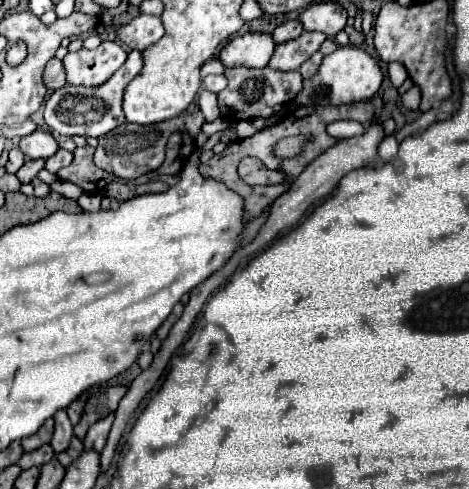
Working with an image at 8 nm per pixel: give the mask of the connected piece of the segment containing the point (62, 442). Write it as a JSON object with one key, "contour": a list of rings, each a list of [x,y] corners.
{"contour":[[[57,410],[53,418],[55,418],[55,432],[51,438],[51,446],[55,452],[61,452],[69,446],[69,440],[73,436],[73,428],[71,428],[71,422],[69,422],[69,416],[65,410]]]}

